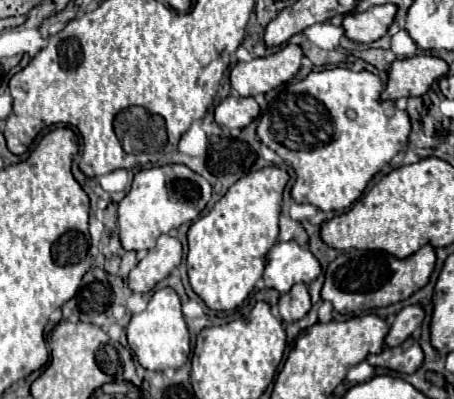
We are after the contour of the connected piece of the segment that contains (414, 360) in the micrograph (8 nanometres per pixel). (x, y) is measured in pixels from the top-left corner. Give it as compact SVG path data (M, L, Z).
M415 337L407 339L399 347L385 347L379 355L369 355L367 363L381 369L401 371L401 373L415 373L423 363L423 351Z

